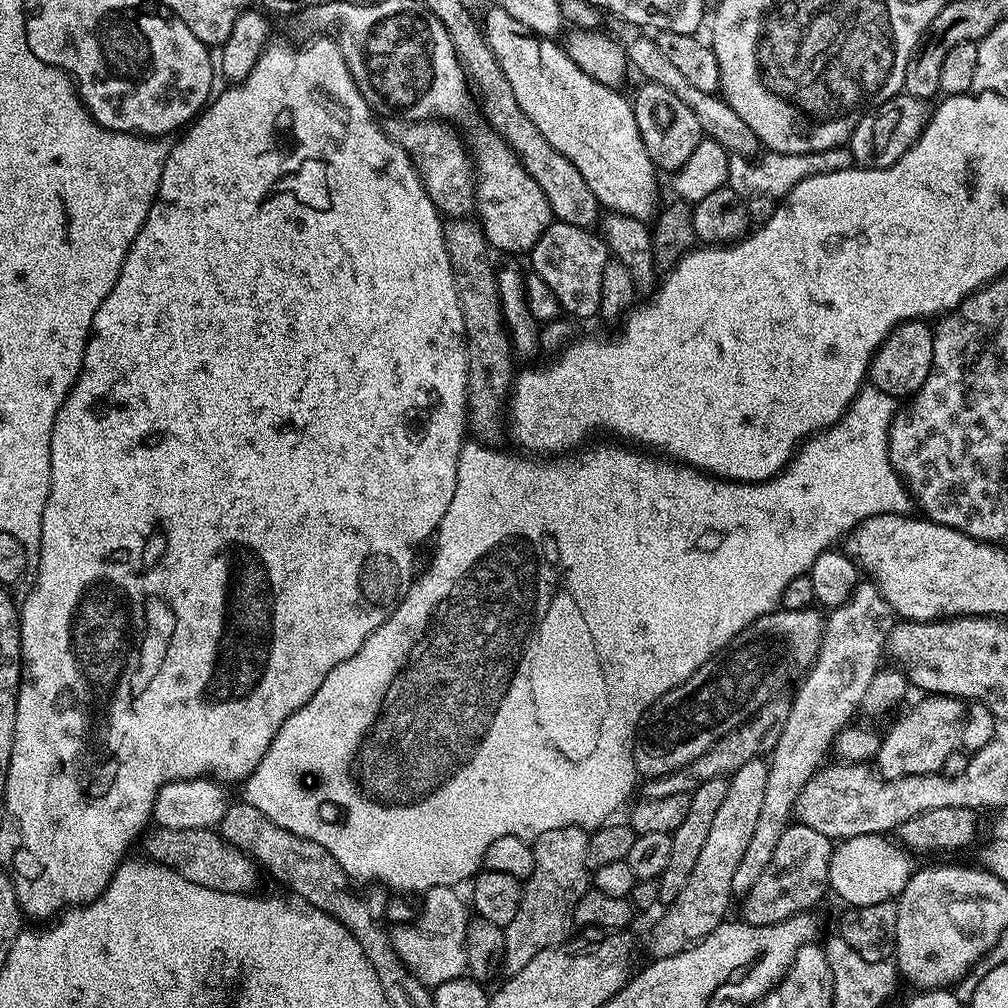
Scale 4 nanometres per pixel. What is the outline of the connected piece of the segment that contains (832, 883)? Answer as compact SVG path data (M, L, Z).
M884 834L879 836L855 836L849 840L839 841L833 847L828 886L833 893L836 891L845 900L845 905L857 908L858 906L874 906L878 902L892 900L894 894L900 893L904 889L904 884L912 877L914 871L913 853L899 843L893 842L891 844L888 840L891 839Z

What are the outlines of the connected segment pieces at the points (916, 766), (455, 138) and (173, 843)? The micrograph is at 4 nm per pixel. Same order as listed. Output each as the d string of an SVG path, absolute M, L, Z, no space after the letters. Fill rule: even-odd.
M925 695L892 729L883 733L880 748L874 757L874 767L886 780L898 778L910 778L918 774L937 774L941 771L943 763L950 754L963 752L971 754L977 752L982 746L986 746L995 740L996 717L986 706L970 700L957 700L955 696Z
M385 115L382 120L384 133L406 150L414 162L430 202L448 218L468 218L476 208L476 182L474 160L469 149L460 141L460 136L451 128L451 123L440 118L430 120L405 120L403 116Z
M157 827L156 832L149 831L143 837L142 845L149 852L151 859L158 864L167 864L179 876L194 882L198 886L213 888L219 892L251 893L256 884L258 865L241 848L224 841L219 831L210 828L194 830L170 830ZM152 832L152 833L151 833Z

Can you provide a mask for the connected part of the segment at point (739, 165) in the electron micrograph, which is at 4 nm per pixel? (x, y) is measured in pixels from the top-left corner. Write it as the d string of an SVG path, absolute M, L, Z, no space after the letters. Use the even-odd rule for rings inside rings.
M845 145L810 154L782 154L766 150L756 159L736 154L729 162L727 187L745 198L764 193L778 200L787 196L803 178L813 177L814 174L833 173L834 170L853 167L853 164L852 152Z

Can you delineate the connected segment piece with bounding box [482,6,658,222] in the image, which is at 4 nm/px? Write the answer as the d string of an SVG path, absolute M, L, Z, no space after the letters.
M492 6L482 16L482 31L494 58L498 58L498 66L502 66L502 74L506 74L506 82L510 82L510 90L514 90L514 98L518 98L518 106L538 126L542 138L558 150L586 178L590 190L594 192L597 202L605 209L621 212L639 220L648 222L657 215L656 204L656 175L658 169L653 164L650 154L646 150L646 142L642 142L642 134L638 130L636 115L632 109L632 101L622 91L610 85L603 85L581 70L567 51L560 48L552 38L545 38L535 34L526 34L522 22L510 18L506 10Z

